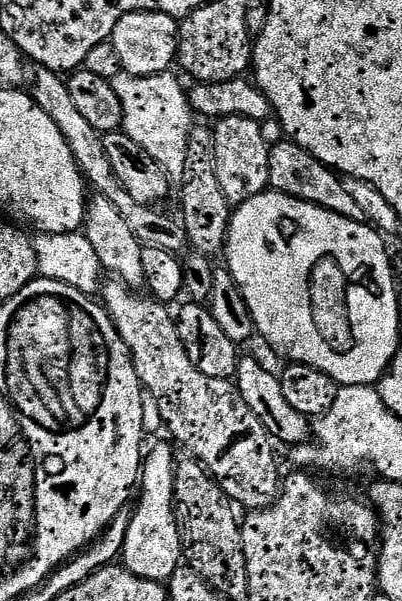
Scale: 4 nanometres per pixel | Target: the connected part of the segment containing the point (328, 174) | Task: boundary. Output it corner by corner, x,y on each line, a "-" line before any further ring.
289,138
282,139
279,144
270,145
268,178
273,191
315,204
324,210
340,214
352,222
367,223
364,210
360,210
360,206
356,206
356,202
348,194
348,190
344,190
343,177
328,166
324,166
311,152
304,150

